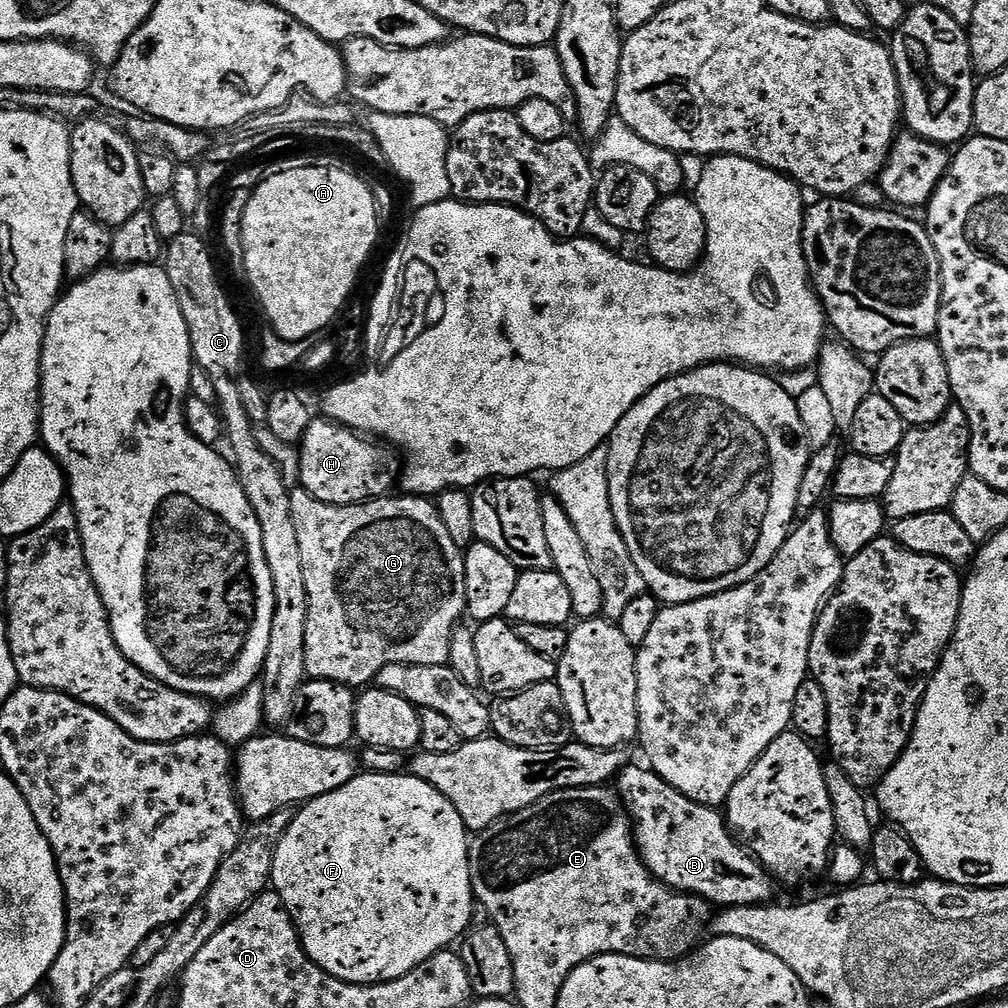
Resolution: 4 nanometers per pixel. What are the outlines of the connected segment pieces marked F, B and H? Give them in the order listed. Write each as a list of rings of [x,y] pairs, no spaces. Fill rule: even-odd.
[[[364,772],[362,778],[346,782],[346,786],[330,794],[322,794],[309,800],[293,815],[292,825],[286,830],[282,842],[278,842],[278,850],[274,854],[270,884],[282,898],[284,908],[296,925],[296,933],[300,936],[304,952],[323,972],[329,972],[345,984],[371,986],[388,984],[391,980],[402,978],[410,974],[410,970],[422,966],[422,962],[426,962],[434,954],[451,949],[469,931],[473,923],[471,920],[474,897],[468,861],[468,829],[464,827],[458,810],[454,810],[452,803],[442,794],[438,794],[434,786],[415,778],[400,779],[404,778],[397,778],[390,772]]]
[[[647,766],[623,768],[619,784],[620,801],[632,817],[636,850],[661,884],[698,896],[712,906],[767,904],[773,899],[773,877],[747,848],[737,843],[717,809],[686,798]]]
[[[327,418],[312,419],[298,445],[298,451],[300,487],[306,489],[314,498],[318,498],[318,502],[364,504],[368,500],[379,500],[393,491],[393,453],[383,443],[373,442],[342,424],[335,424]]]

